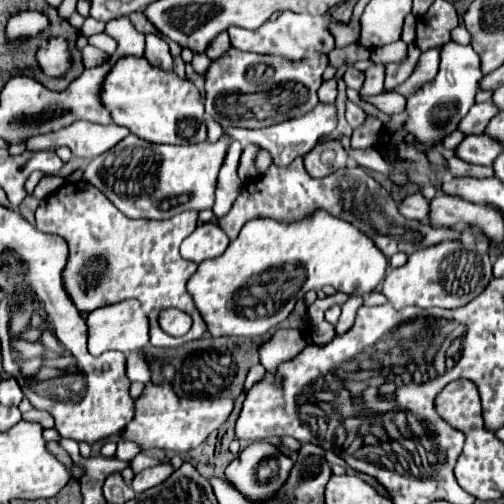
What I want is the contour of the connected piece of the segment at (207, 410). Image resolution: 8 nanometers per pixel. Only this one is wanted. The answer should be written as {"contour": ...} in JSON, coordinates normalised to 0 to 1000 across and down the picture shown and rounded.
{"contour":[[[323,728],[323,756],[319,760],[288,760],[284,780],[276,792],[268,792],[268,827],[260,839],[252,839],[248,855],[240,859],[244,871],[264,875],[280,887],[280,895],[300,895],[300,891],[323,891],[323,895],[343,895],[343,899],[367,899],[387,887],[395,887],[411,863],[427,851],[435,851],[458,812],[462,812],[462,792],[359,792],[343,776],[339,760],[339,728]]]}

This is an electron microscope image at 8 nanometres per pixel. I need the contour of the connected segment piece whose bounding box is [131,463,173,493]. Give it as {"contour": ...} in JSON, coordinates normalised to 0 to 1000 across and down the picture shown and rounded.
{"contour":[[[319,919],[312,927],[284,931],[280,938],[268,938],[268,946],[260,954],[260,966],[264,966],[268,978],[280,978],[288,970],[300,970],[300,966],[323,958],[339,938],[343,938],[343,927],[335,919]]]}

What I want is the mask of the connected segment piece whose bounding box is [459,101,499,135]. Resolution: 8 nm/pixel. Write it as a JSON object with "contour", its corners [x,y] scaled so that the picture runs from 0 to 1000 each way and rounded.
{"contour":[[[966,200],[966,204],[942,204],[935,212],[935,220],[915,236],[911,260],[923,264],[923,268],[931,268],[931,264],[958,264],[958,256],[970,244],[970,236],[978,228],[986,228],[986,224],[990,224],[990,216],[974,200]]]}

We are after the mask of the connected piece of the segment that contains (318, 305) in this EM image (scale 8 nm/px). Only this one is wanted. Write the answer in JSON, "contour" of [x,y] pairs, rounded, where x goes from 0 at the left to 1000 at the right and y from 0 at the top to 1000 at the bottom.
{"contour":[[[667,579],[665,583],[649,587],[641,593],[629,591],[611,611],[611,625],[617,631],[613,631],[613,637],[621,647],[629,647],[643,635],[645,617],[653,609],[667,603],[679,605],[692,591],[692,585],[677,579]]]}

